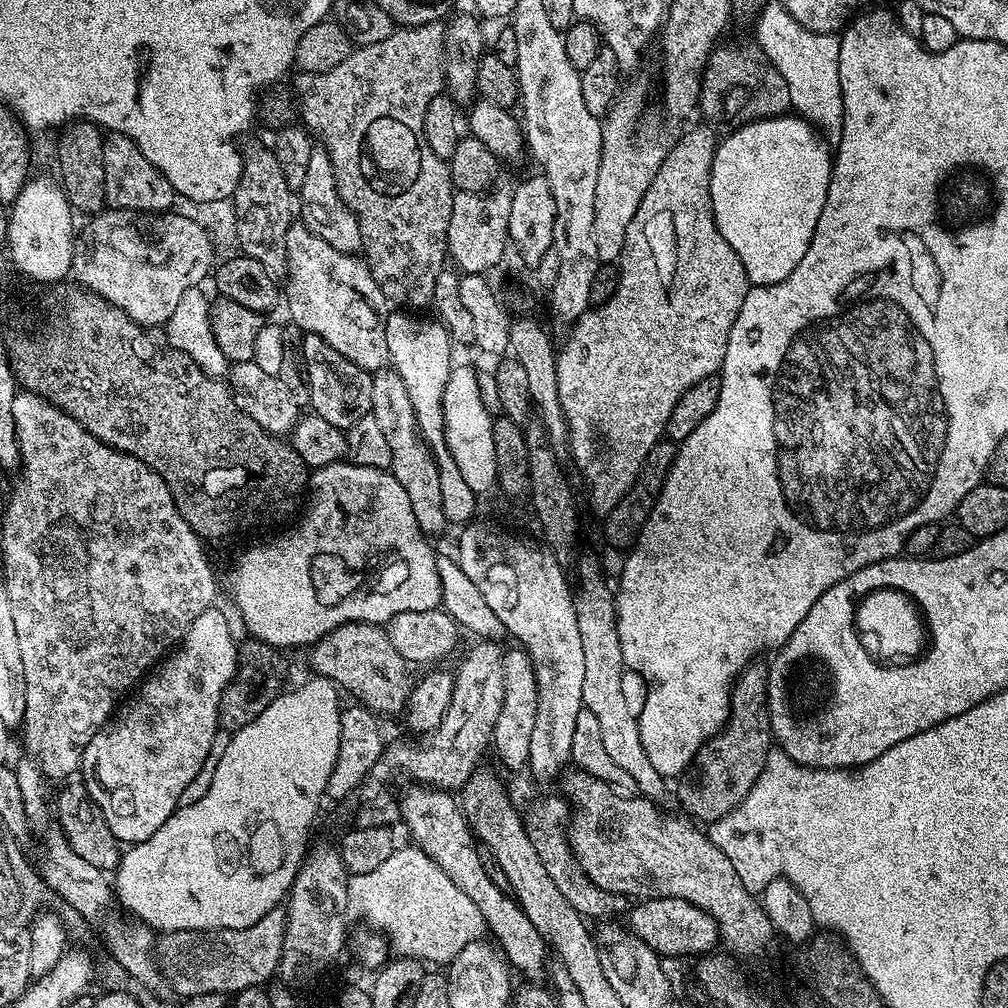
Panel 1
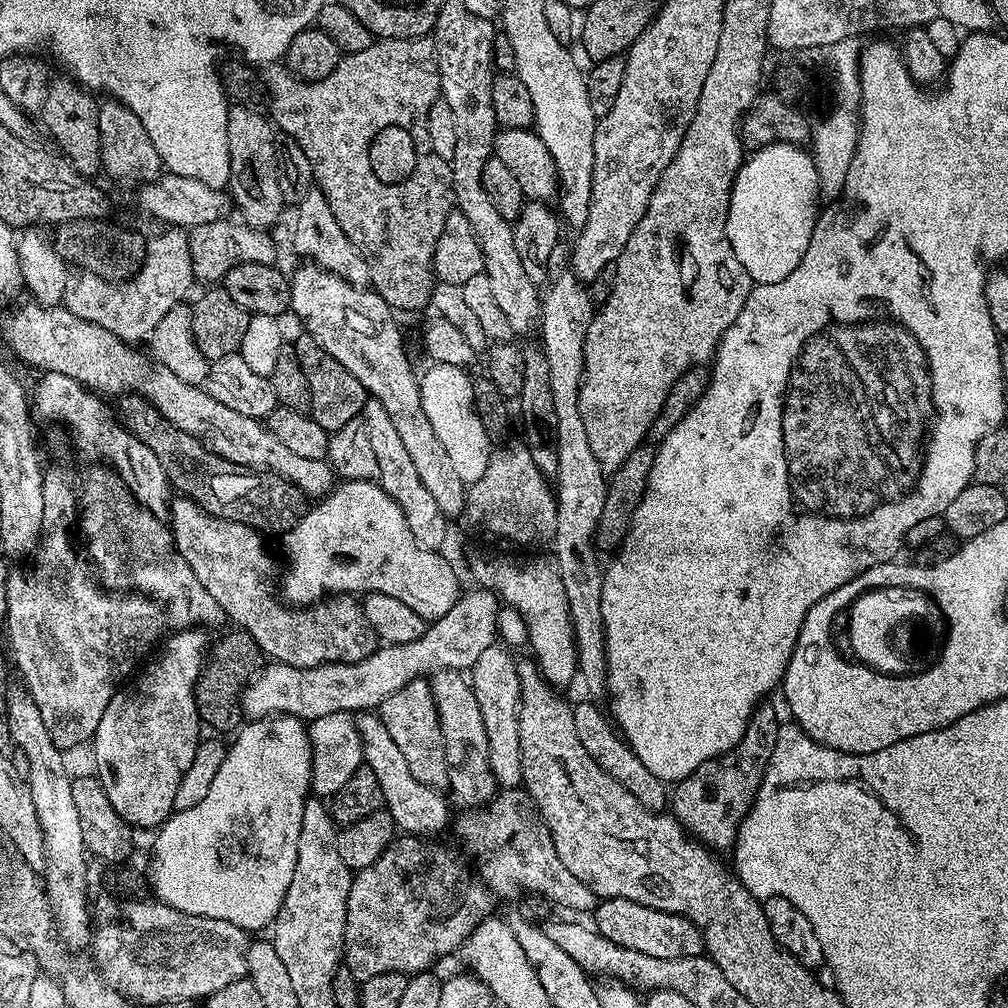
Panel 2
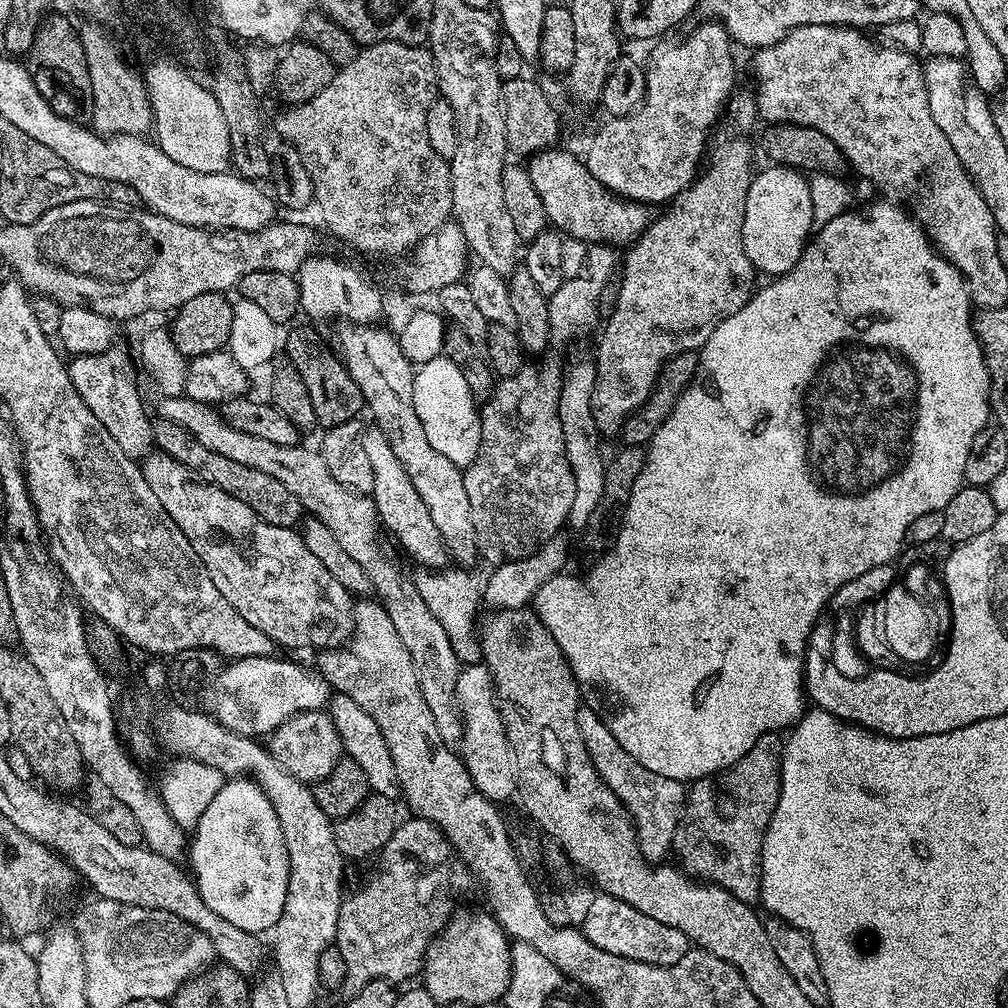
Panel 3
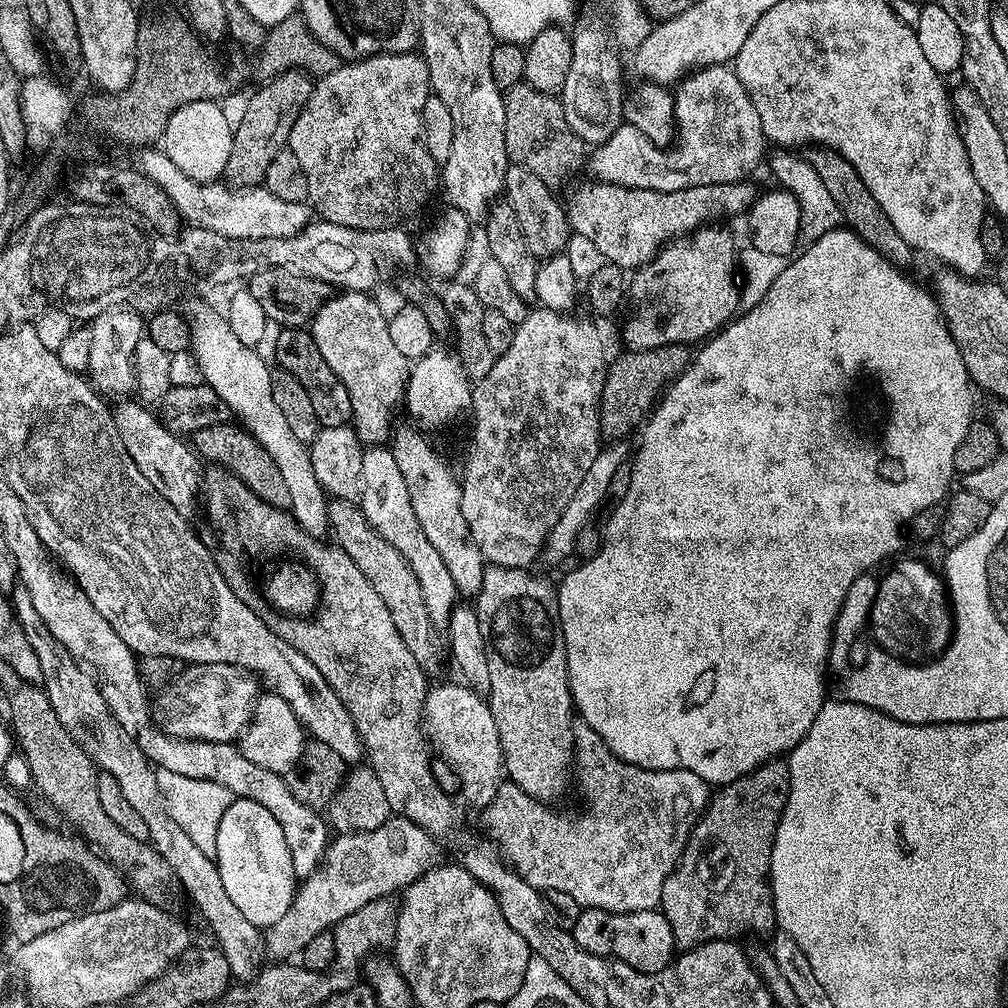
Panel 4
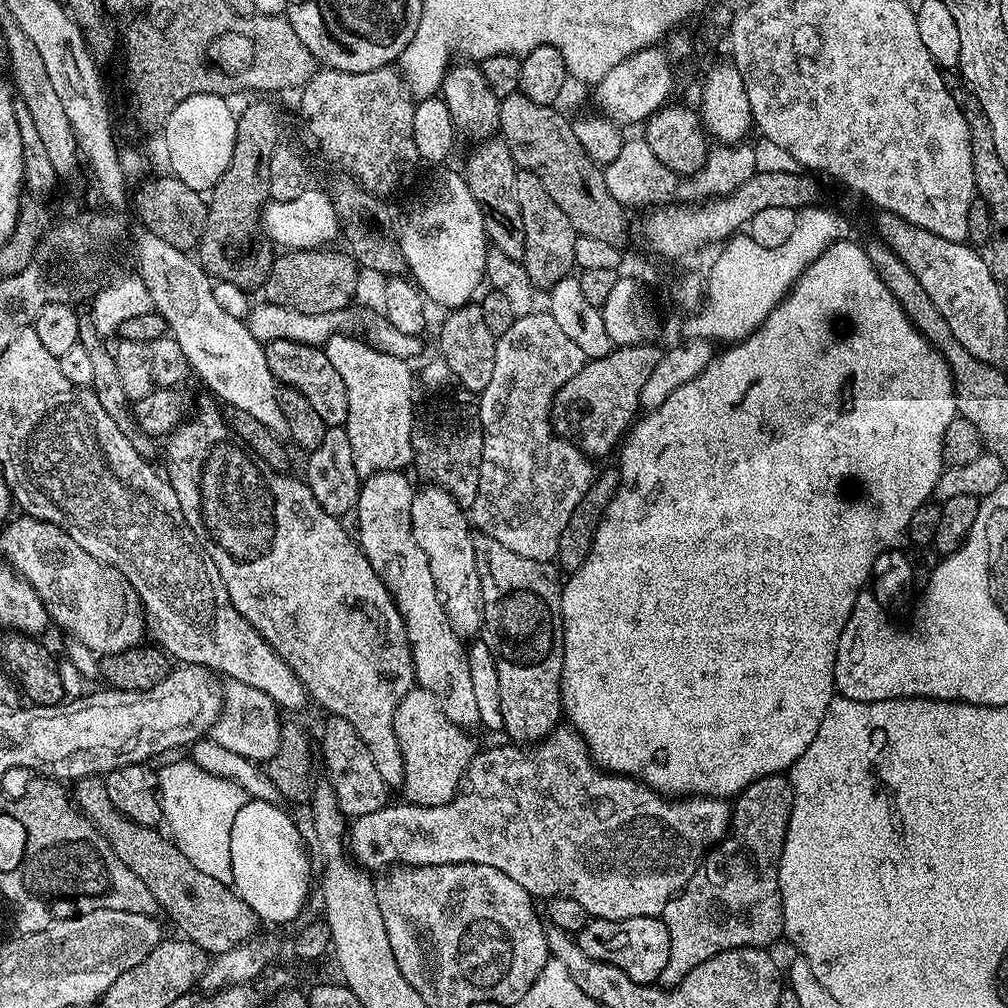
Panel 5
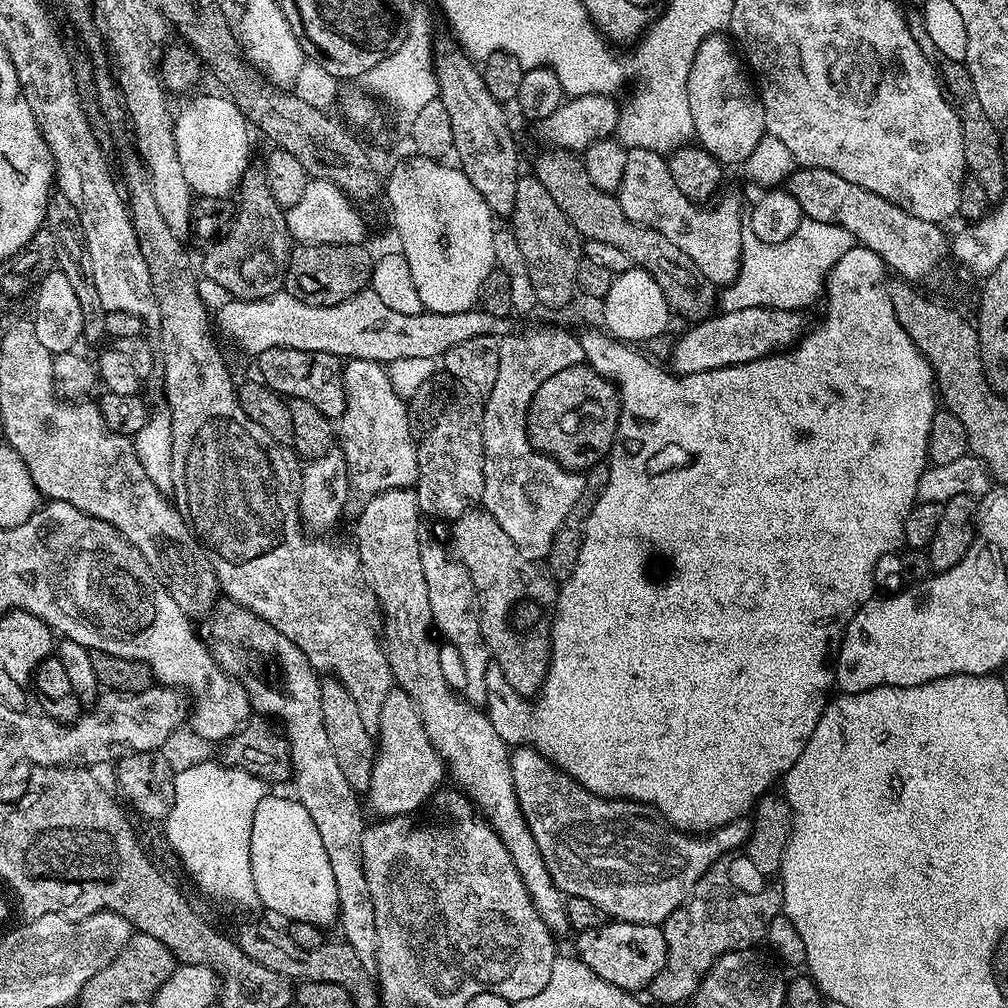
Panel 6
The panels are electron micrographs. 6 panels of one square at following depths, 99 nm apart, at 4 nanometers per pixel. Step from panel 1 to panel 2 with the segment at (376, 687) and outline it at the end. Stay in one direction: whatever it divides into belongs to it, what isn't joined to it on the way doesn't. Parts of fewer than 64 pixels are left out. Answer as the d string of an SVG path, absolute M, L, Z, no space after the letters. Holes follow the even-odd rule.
M177 495L170 504L170 531L176 550L181 558L194 570L198 582L218 602L225 617L233 620L235 627L241 632L248 632L258 642L269 661L277 664L289 664L295 668L317 668L323 664L353 664L371 656L378 647L378 637L370 622L366 622L364 605L355 595L336 594L325 598L315 606L297 610L285 606L279 599L268 593L268 575L272 572L272 556L264 545L265 537L256 529L239 524L233 520L223 520L221 516L213 516L202 509L186 496Z

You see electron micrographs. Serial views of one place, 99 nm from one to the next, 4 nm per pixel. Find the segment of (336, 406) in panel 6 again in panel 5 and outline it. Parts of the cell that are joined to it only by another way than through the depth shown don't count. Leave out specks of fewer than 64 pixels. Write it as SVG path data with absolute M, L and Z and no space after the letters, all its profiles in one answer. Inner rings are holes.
M270 340L264 344L264 353L266 364L270 366L277 382L306 394L310 406L318 410L324 424L327 424L329 428L347 425L350 402L346 394L346 382L342 374L334 370L330 358L326 358L323 347L294 340Z

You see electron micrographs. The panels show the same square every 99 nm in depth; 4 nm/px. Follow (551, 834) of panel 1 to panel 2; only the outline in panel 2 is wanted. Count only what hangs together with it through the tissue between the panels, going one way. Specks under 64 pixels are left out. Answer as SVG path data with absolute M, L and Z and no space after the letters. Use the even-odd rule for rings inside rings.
M523 788L501 789L491 803L462 811L454 818L456 834L484 867L485 878L496 884L498 897L516 898L524 889L544 894L546 899L576 912L595 909L598 897L563 865L549 828Z

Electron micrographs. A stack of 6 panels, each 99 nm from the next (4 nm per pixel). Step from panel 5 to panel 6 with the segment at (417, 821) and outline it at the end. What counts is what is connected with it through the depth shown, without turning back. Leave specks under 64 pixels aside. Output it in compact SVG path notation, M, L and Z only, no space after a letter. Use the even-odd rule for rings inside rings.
M520 746L511 753L512 777L514 778L514 786L516 787L516 797L520 803L522 814L526 818L528 828L534 834L534 842L538 842L538 850L542 850L542 858L546 862L546 870L550 870L550 878L554 878L554 882L559 886L560 891L565 897L577 896L578 898L586 898L587 901L594 902L600 906L613 921L619 922L625 920L631 924L659 924L663 925L664 919L670 914L674 914L674 910L678 910L680 905L692 895L692 889L696 883L708 872L708 867L716 861L716 859L725 852L735 852L737 848L748 841L752 833L752 821L748 816L740 816L737 820L726 822L726 826L716 829L714 832L707 834L689 834L682 832L674 827L661 812L657 812L651 804L639 804L637 800L611 800L605 796L596 796L590 790L586 790L574 778L570 778L570 774L566 774L557 764L546 759L541 752L527 746Z

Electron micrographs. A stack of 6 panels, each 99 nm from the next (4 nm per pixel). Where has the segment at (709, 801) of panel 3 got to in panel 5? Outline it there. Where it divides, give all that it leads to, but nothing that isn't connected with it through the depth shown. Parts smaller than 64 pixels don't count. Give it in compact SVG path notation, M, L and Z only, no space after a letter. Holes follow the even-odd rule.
M787 775L763 776L742 789L732 804L732 827L719 844L708 849L696 873L687 886L664 907L662 919L670 930L670 958L662 970L659 983L670 989L694 966L702 966L706 958L722 954L731 948L764 948L784 930L784 907L780 893L780 855L788 836L788 823L792 817L794 790Z

